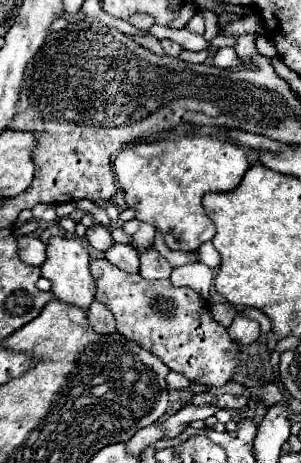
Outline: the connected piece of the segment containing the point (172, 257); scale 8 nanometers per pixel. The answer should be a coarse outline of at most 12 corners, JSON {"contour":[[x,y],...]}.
{"contour":[[158,235],[158,251],[172,267],[196,261],[196,253],[170,251]]}

